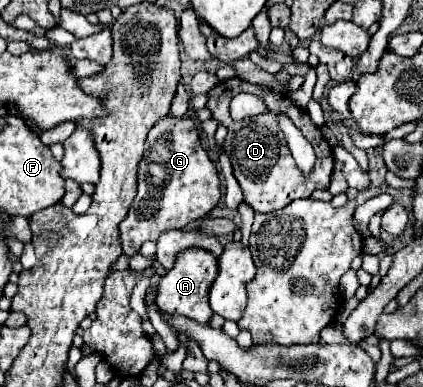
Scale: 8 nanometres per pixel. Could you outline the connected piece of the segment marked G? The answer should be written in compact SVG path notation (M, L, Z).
M163 117L149 131L145 155L139 163L137 197L131 203L127 219L119 225L125 255L135 255L143 241L157 241L159 233L183 229L189 223L209 215L221 197L219 175L205 149L199 143L199 129L193 117Z

